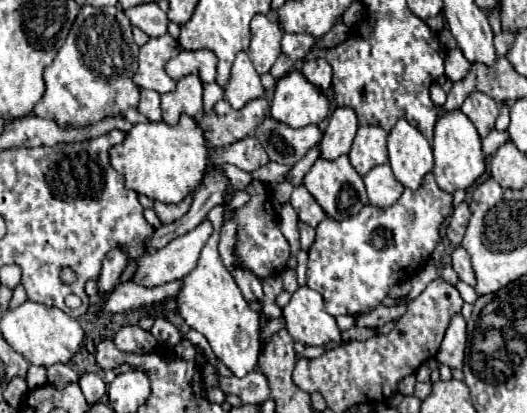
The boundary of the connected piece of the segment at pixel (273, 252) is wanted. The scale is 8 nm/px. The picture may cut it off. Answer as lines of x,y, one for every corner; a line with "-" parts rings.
252,182
248,188
250,192
250,204
236,210
236,212
226,212
224,216
234,216
234,220
238,222
238,242
236,242
236,258
238,262
248,268
250,272
254,272
260,280
266,276
274,276
280,274
284,270
284,262
288,260
290,254
290,246
288,240
282,236
280,228
278,228
278,218
276,216
268,216
264,212
264,202
270,198
270,190
262,184
262,182

